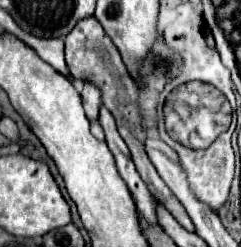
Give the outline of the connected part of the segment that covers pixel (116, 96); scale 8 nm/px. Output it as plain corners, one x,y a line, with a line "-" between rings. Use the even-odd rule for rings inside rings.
86,17
80,19
76,23
76,27
66,35
64,39
66,43
66,65
70,69
70,75
76,81
92,81
102,89
102,103
108,107
108,111
114,115
116,119
116,127
120,137
124,139
124,143
128,145
130,153
132,153
132,161
136,165
136,171
140,173
142,181
148,185
150,193
158,199
158,203
166,205
166,209
174,215
174,219
188,231
194,231
194,225
186,213
186,209
180,205
180,201
172,195
172,191
166,187
166,183
162,181
162,177
158,175
156,167
152,165
152,161
148,159
148,155
144,153
144,141
146,141
146,133
140,127
140,115
138,115
138,107
136,107
136,83
134,79
128,75
128,69
116,49
116,45
112,45
112,39
104,33
104,27
96,21
96,17
-
128,97
130,97
130,105
128,105

